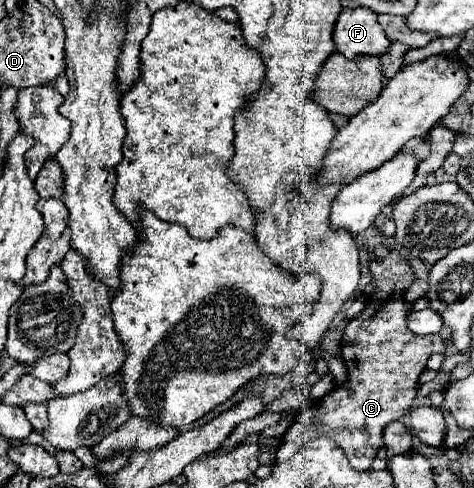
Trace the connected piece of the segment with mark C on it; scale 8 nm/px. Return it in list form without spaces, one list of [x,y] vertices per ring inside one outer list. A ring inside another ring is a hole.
[[[379,246],[371,256],[371,274],[373,274],[377,292],[369,298],[365,310],[359,316],[355,316],[343,330],[341,354],[343,354],[343,360],[347,364],[347,372],[349,372],[349,376],[347,376],[349,388],[331,390],[321,400],[317,400],[317,404],[313,402],[311,408],[301,412],[301,416],[293,422],[293,426],[283,436],[281,448],[277,450],[277,462],[285,462],[295,444],[307,444],[315,438],[329,438],[329,440],[337,442],[339,448],[343,448],[349,464],[355,470],[361,470],[361,472],[369,470],[373,458],[377,456],[377,450],[383,446],[383,428],[389,422],[401,418],[403,412],[413,404],[413,400],[417,396],[419,376],[425,370],[429,356],[433,352],[445,350],[445,342],[441,336],[437,336],[437,334],[435,336],[417,336],[407,330],[405,320],[407,320],[407,314],[411,312],[411,306],[403,304],[403,294],[415,278],[411,276],[409,266],[405,264],[405,256],[401,256],[397,250],[389,250],[387,246]]]

